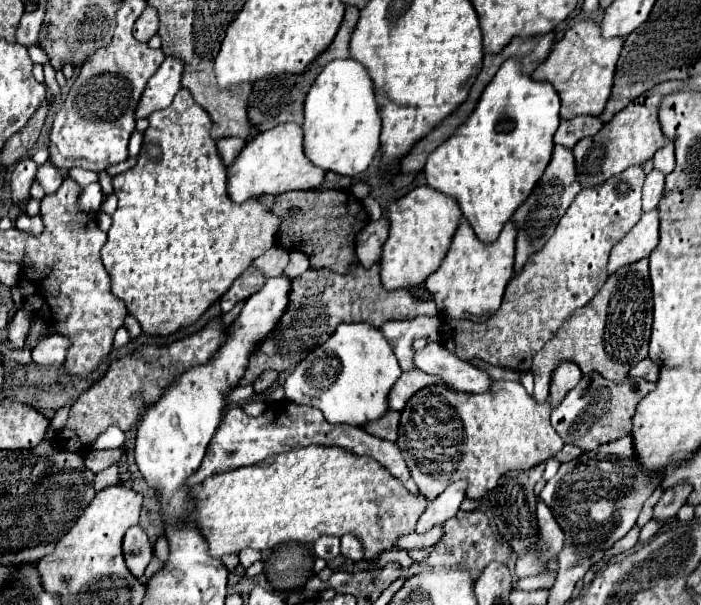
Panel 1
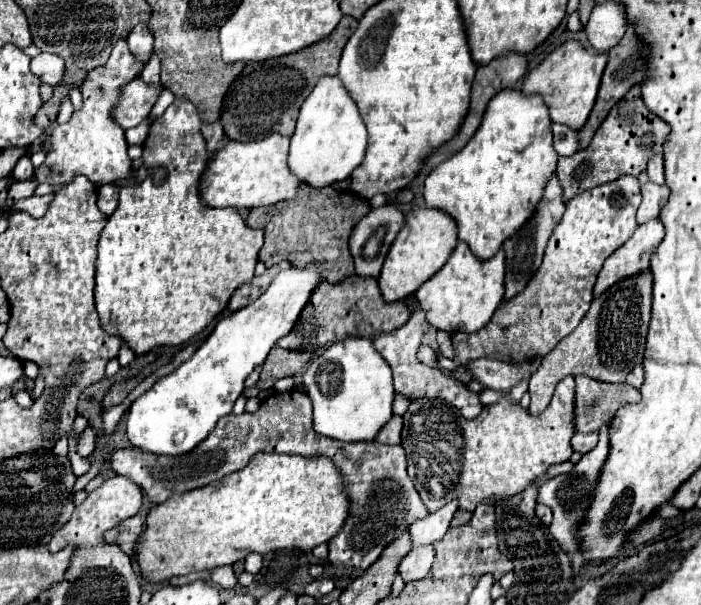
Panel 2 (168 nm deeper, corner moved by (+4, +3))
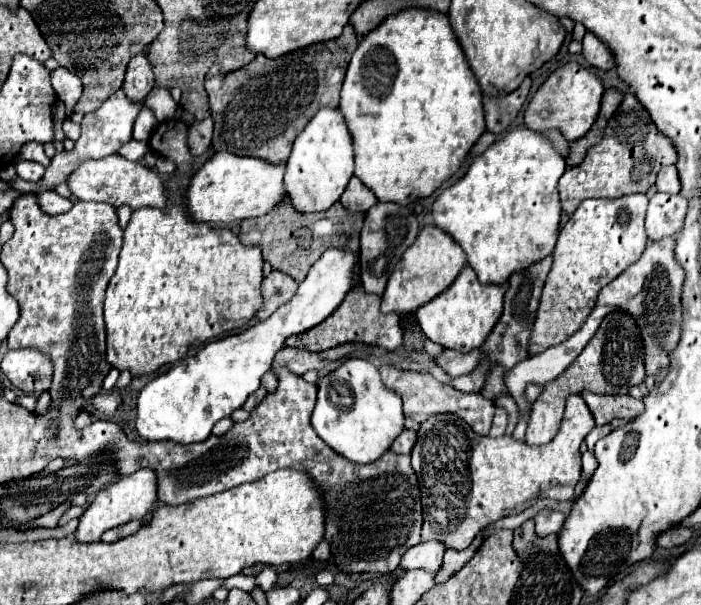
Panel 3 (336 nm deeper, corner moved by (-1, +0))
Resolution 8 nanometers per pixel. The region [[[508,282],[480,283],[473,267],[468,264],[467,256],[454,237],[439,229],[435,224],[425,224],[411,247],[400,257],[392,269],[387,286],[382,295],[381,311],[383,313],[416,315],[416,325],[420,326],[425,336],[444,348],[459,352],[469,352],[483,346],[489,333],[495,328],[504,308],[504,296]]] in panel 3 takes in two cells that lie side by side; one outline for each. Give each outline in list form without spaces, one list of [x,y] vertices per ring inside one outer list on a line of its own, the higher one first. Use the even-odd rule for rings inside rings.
[[[425,224],[420,228],[413,245],[405,250],[398,264],[392,269],[382,295],[381,311],[400,315],[416,312],[421,305],[445,291],[465,264],[468,264],[467,256],[454,237],[435,224]]]
[[[465,264],[463,270],[445,291],[416,309],[415,323],[430,341],[444,348],[467,353],[483,346],[489,333],[495,328],[503,312],[507,289],[508,282],[480,283],[473,267]]]

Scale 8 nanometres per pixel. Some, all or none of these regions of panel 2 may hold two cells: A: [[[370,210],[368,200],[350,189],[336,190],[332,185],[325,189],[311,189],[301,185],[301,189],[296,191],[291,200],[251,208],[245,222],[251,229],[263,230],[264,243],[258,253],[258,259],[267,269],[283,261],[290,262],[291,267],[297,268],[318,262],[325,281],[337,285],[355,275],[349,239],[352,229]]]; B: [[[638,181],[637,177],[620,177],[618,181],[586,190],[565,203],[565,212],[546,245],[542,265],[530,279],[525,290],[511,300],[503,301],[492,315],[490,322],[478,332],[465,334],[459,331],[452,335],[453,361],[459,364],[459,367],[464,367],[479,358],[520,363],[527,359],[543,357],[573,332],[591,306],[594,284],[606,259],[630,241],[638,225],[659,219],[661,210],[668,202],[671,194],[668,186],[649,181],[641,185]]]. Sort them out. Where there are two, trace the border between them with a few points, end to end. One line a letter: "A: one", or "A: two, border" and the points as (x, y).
A: one
B: two, border (641, 185), (641, 200), (636, 211), (636, 220), (639, 224)

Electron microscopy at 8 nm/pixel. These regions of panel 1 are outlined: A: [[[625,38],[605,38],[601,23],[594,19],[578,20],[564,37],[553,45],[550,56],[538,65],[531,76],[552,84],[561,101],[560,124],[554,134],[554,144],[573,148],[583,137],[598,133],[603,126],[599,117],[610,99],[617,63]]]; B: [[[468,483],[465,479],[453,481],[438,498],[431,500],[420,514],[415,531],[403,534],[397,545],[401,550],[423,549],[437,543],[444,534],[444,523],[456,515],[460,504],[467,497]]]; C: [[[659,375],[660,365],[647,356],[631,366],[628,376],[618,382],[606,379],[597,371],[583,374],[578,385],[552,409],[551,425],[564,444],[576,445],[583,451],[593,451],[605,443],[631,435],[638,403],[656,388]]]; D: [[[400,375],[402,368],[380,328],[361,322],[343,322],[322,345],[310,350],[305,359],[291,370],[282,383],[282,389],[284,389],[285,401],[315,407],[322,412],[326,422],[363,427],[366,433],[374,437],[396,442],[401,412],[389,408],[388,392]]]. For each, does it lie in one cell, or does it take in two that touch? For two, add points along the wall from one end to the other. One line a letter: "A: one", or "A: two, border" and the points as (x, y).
A: two, border (598, 116), (577, 114), (571, 118), (561, 120)
B: two, border (443, 524), (434, 524), (423, 532), (415, 531)
C: two, border (628, 376), (640, 376), (656, 382)
D: two, border (388, 407), (379, 417), (367, 421), (362, 426)

